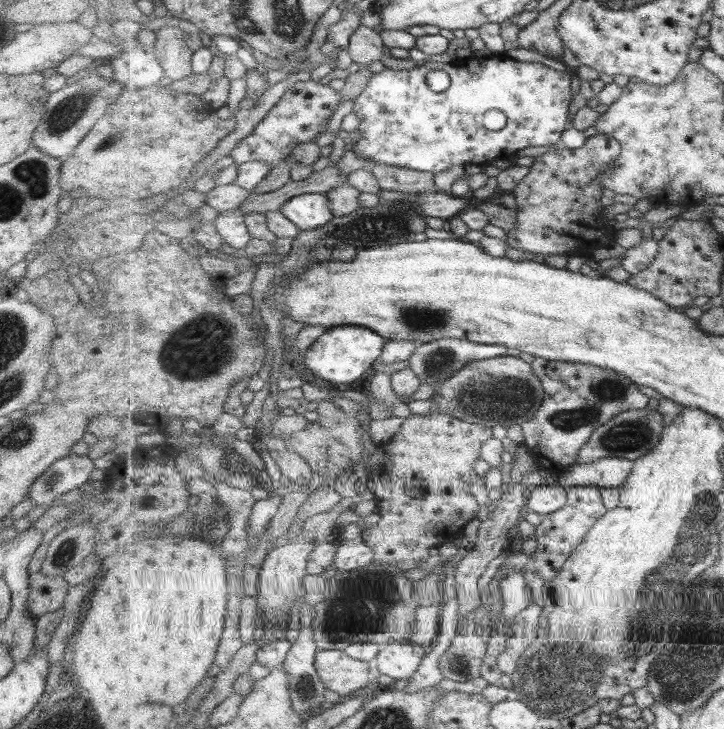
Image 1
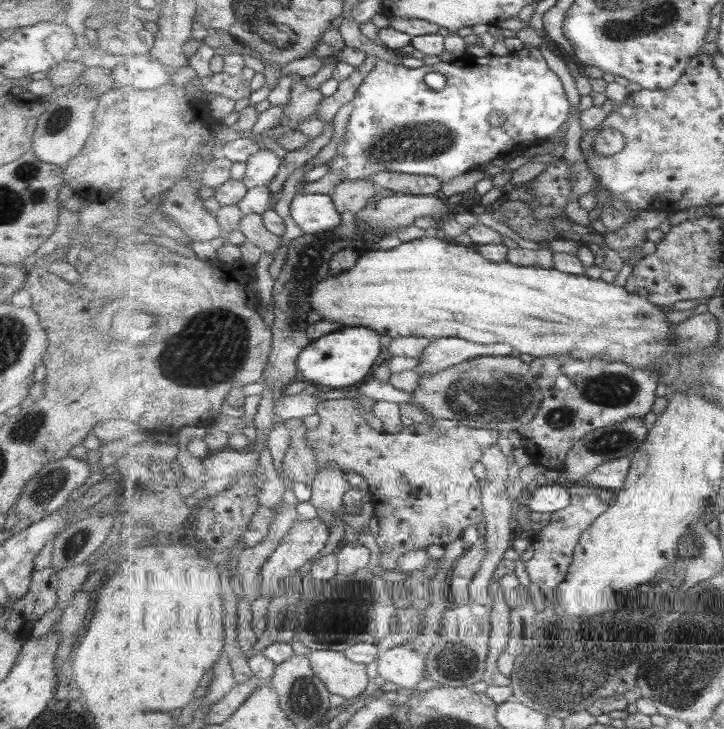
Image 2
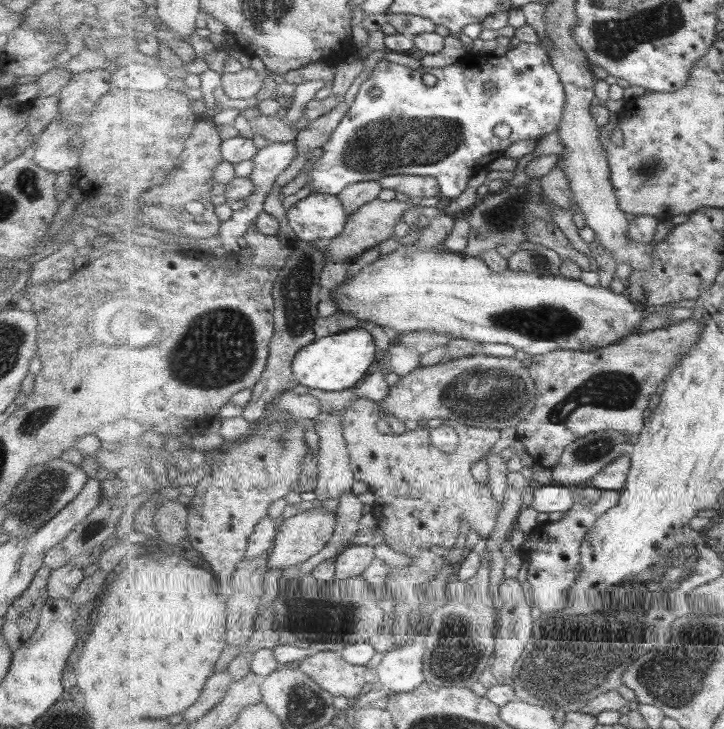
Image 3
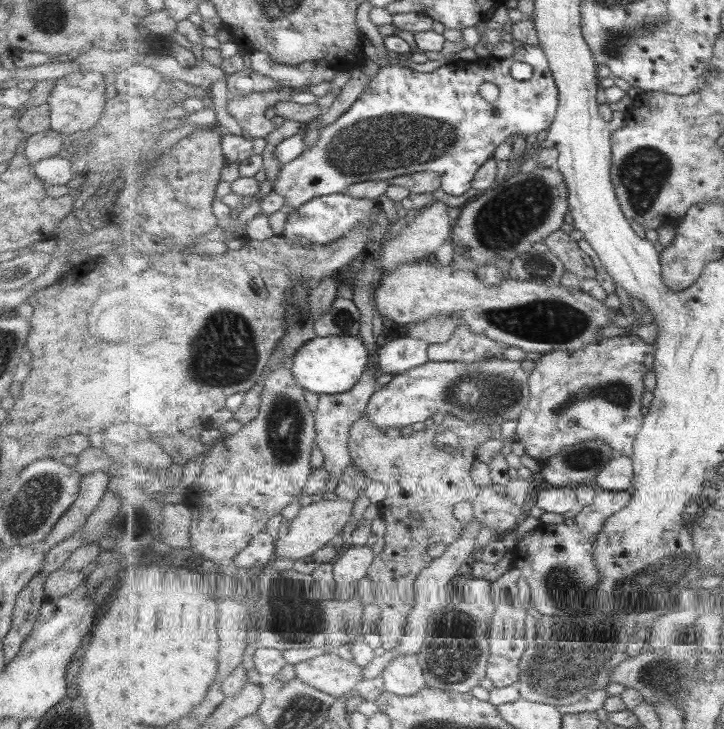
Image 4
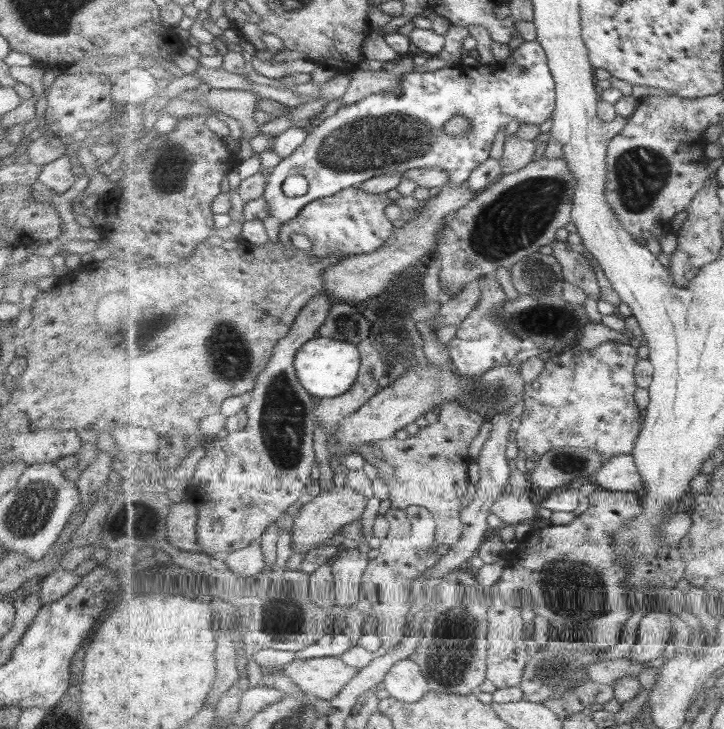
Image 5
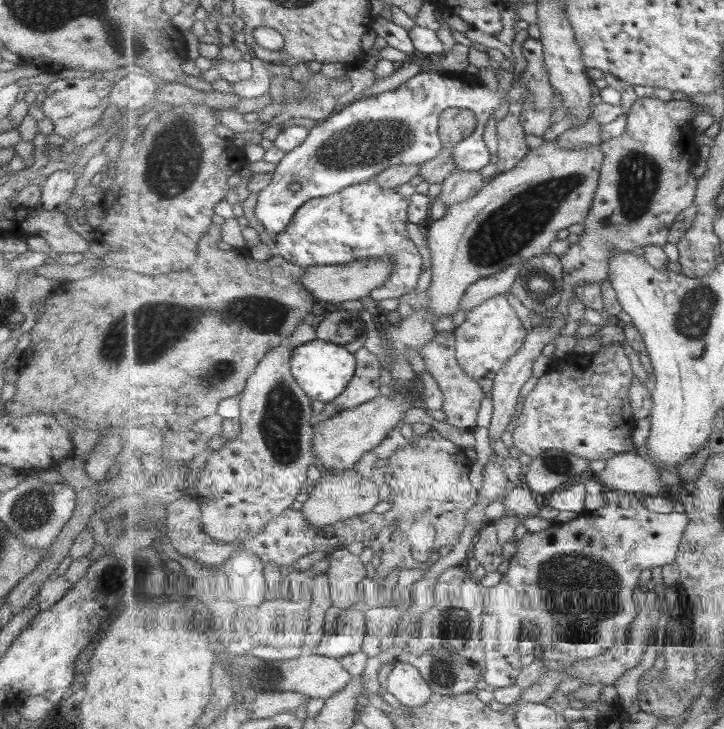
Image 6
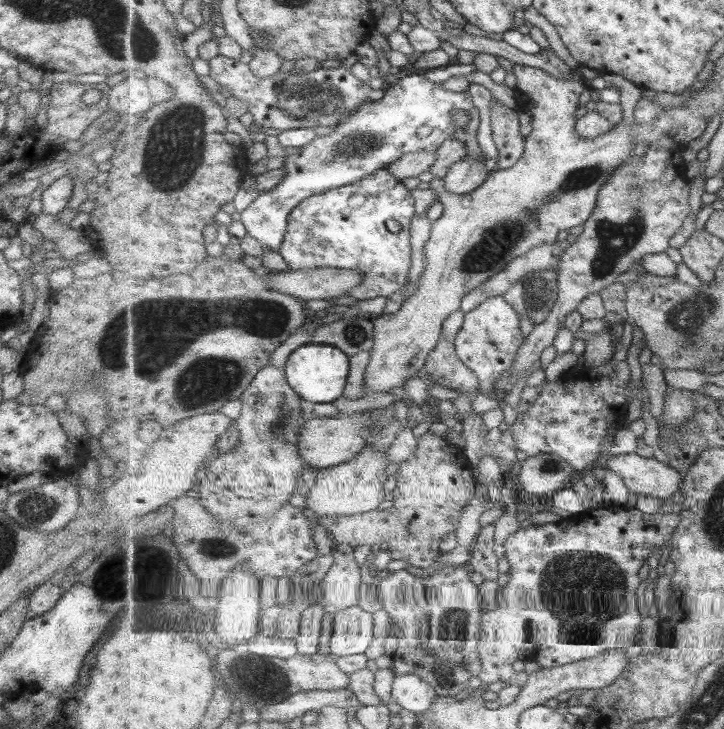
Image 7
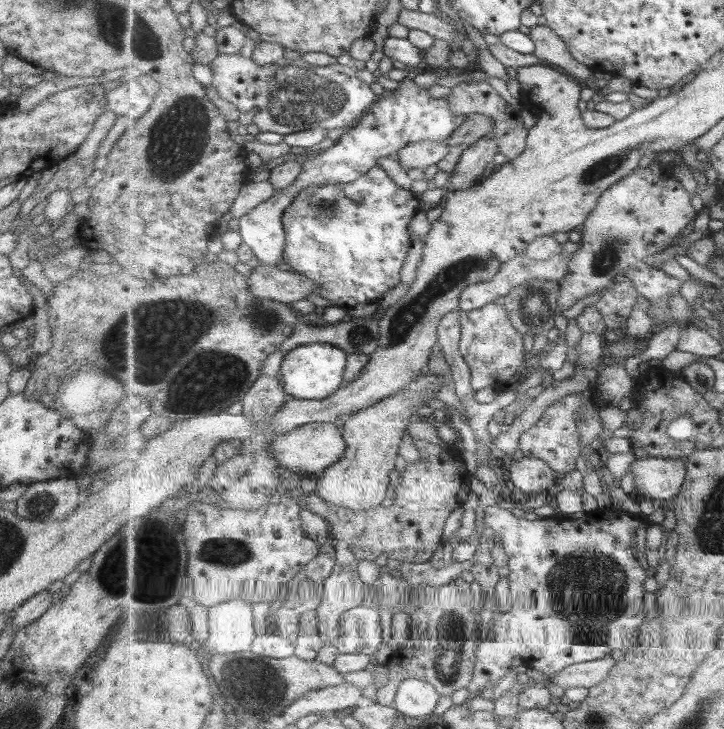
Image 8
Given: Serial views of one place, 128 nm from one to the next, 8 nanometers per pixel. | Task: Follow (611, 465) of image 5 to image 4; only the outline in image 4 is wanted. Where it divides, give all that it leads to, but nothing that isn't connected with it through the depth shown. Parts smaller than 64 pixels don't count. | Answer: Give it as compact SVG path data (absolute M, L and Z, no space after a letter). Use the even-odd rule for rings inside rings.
M617 455L602 466L595 485L605 490L632 491L633 480L635 472L632 457Z

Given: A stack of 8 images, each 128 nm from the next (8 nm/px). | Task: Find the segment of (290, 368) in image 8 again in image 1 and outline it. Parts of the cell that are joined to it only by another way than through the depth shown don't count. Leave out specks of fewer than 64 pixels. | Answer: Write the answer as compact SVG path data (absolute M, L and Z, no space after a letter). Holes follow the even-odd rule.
M341 326L329 329L311 345L305 354L304 364L310 371L309 378L315 382L336 386L353 384L365 375L365 372L382 356L387 339L376 331L363 326Z

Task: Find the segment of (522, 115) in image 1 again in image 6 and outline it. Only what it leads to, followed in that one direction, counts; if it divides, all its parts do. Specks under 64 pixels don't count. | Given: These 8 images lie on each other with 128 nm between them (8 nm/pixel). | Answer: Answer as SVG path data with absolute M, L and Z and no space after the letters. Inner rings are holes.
M528 38L522 44L521 53L521 56L527 61L527 68L507 92L503 92L501 88L492 92L487 86L483 85L481 78L468 75L466 72L431 73L422 71L414 78L409 79L407 83L399 86L398 90L355 100L348 108L345 108L344 112L334 114L325 122L319 122L310 130L307 140L300 147L286 153L277 164L276 171L273 173L272 184L257 195L257 203L254 208L256 218L269 234L276 236L288 228L301 206L314 198L328 197L349 186L361 185L371 178L381 175L392 166L401 164L422 165L434 159L445 149L445 142L440 137L440 119L444 111L451 108L469 109L474 112L478 119L477 130L453 148L453 157L455 157L457 169L460 172L483 170L491 162L491 152L483 140L483 132L485 132L487 122L489 122L495 109L499 108L507 99L509 104L511 101L519 101L523 104L529 91L536 96L535 105L538 106L538 110L548 108L552 104L553 98L556 97L555 88L551 85L549 74L544 66L544 44L542 40ZM291 184L301 184L301 189L295 192L295 190L287 188Z

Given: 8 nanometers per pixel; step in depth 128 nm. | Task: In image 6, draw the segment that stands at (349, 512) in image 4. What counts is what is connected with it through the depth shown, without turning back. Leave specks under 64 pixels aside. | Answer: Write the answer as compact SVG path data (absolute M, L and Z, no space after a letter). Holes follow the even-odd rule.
M318 463L317 469L321 472L320 480L313 485L310 498L303 503L301 511L306 514L308 522L321 532L330 533L337 522L371 513L381 501L377 484L370 478L363 478L356 469L349 469L339 474L329 470L323 463Z

